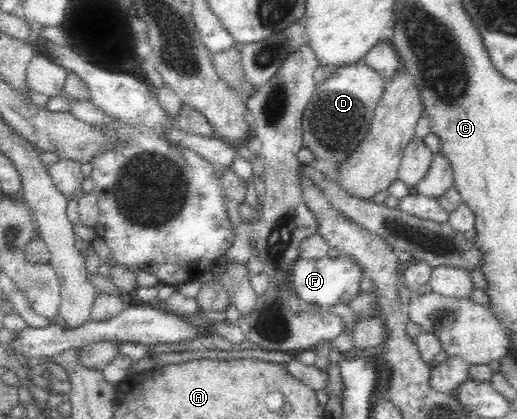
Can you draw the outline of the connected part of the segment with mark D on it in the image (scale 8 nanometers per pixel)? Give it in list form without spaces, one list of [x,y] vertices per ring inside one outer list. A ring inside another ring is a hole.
[[[357,61],[337,67],[327,74],[323,84],[317,84],[303,112],[302,143],[314,155],[314,160],[326,160],[338,166],[369,134],[374,110],[383,94],[386,80],[367,64]]]

